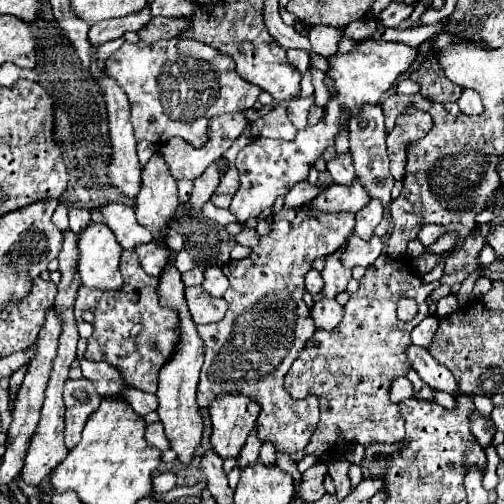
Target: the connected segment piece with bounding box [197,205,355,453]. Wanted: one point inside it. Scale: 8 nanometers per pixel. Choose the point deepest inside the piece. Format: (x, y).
(267, 324)

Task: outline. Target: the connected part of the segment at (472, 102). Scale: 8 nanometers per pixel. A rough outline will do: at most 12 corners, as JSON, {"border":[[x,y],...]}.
{"border":[[463,89],[457,105],[463,115],[481,115],[479,93]]}

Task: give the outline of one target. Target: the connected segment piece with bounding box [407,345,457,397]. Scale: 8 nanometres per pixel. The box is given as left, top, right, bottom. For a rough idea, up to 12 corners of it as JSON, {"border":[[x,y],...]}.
{"border":[[411,345],[407,357],[431,389],[457,397],[457,379],[427,349]]}

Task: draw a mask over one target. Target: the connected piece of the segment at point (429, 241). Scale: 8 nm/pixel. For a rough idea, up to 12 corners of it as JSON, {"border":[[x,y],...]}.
{"border":[[425,225],[419,231],[423,245],[433,245],[441,235],[441,227]]}

